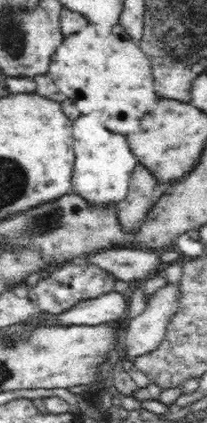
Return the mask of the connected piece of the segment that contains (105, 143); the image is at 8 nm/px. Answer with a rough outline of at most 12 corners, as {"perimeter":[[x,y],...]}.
{"perimeter":[[73,120],[73,193],[120,203],[139,162],[122,134]]}

